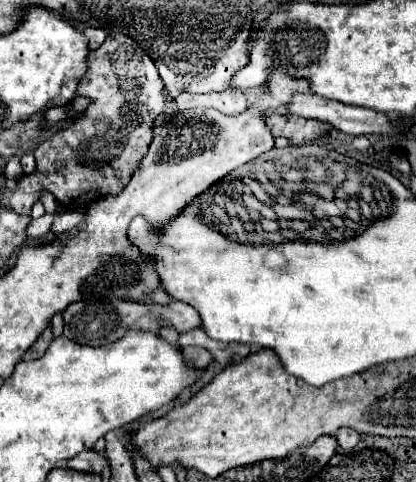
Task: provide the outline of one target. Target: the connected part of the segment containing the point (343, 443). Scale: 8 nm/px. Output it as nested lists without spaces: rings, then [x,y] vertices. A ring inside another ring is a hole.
[[[345,427],[345,429],[339,429],[339,431],[337,431],[335,439],[337,439],[337,443],[339,443],[341,449],[349,451],[349,449],[353,449],[353,447],[357,445],[357,441],[359,441],[359,433],[357,433],[357,431],[351,431],[351,429]]]

